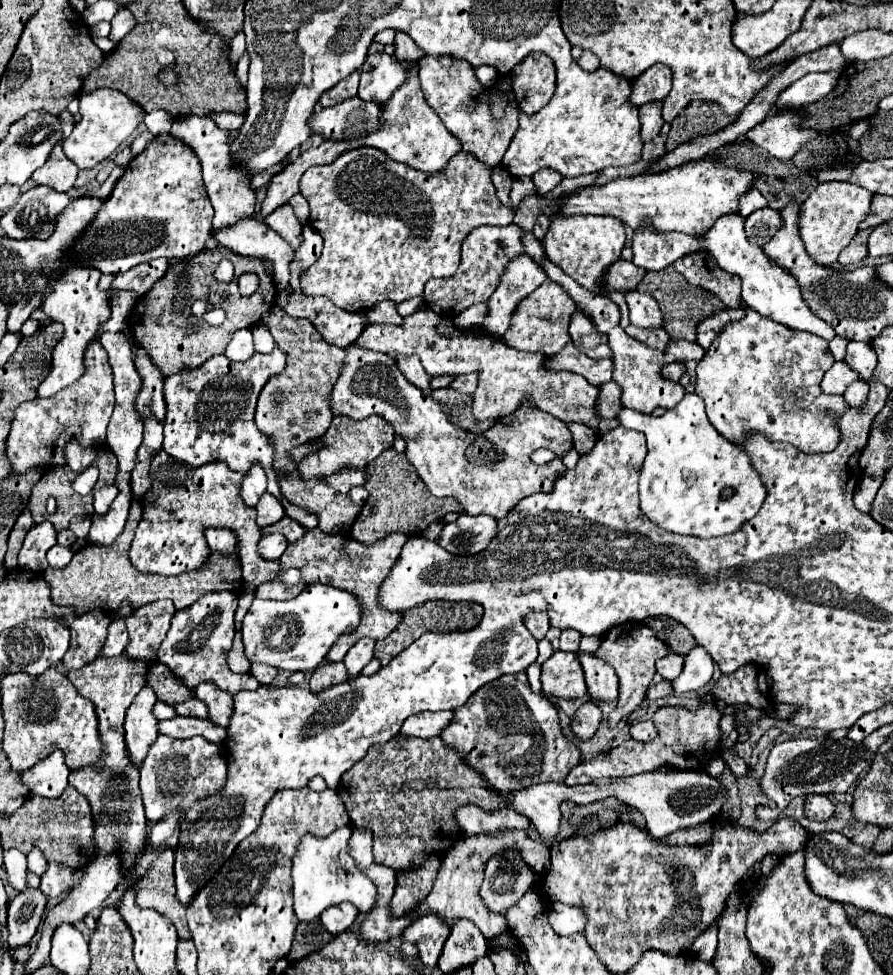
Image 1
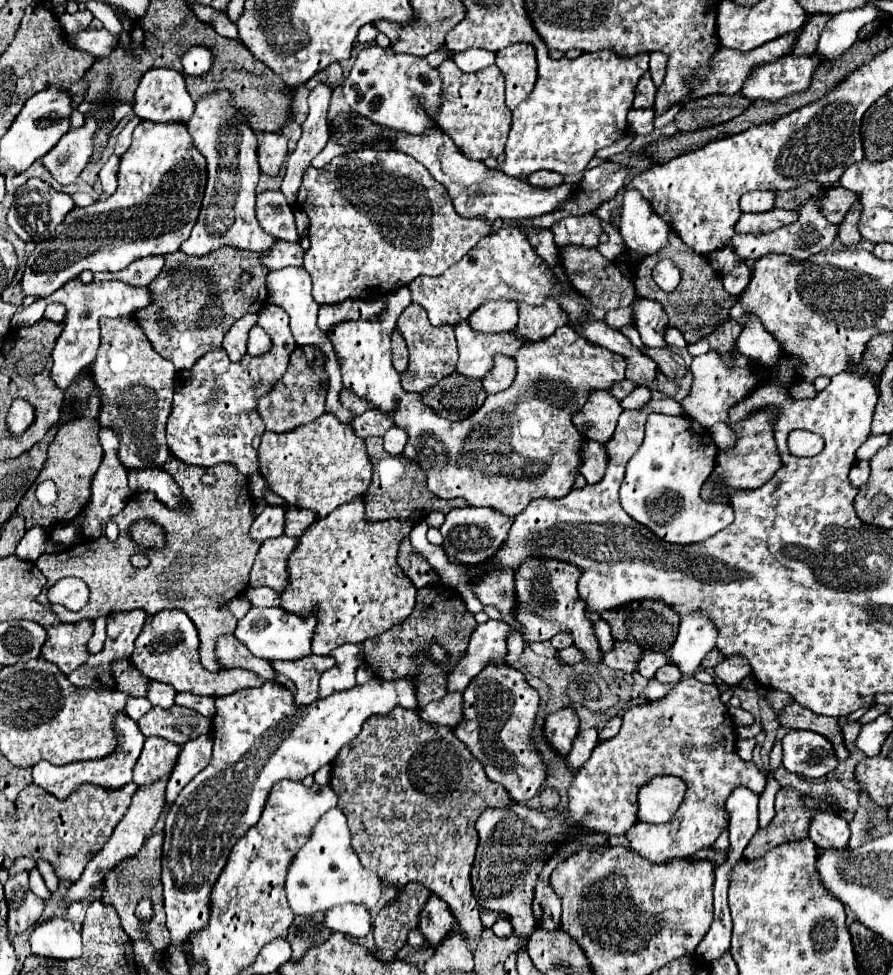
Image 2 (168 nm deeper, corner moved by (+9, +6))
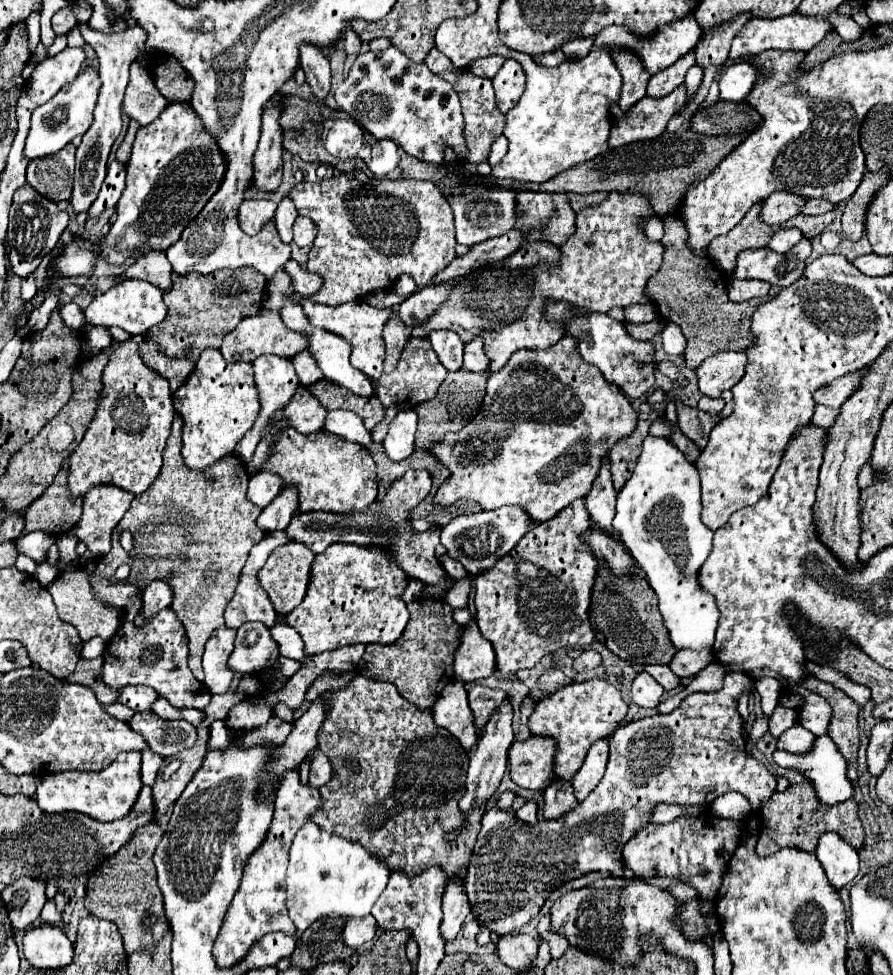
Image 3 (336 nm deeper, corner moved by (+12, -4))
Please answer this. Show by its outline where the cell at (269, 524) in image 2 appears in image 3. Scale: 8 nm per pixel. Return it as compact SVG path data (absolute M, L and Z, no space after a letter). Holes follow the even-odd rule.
M280 491L280 495L274 497L274 501L266 509L262 509L256 523L264 533L284 531L292 519L292 515L296 513L296 509L298 509L298 493Z

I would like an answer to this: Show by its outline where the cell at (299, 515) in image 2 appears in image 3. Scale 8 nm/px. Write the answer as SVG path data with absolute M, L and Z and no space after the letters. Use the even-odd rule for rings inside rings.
M406 471L386 493L382 501L374 501L366 511L356 511L356 513L340 513L340 515L330 515L326 511L310 511L304 515L294 515L286 535L292 541L304 543L310 551L322 553L330 543L354 543L354 545L386 545L398 555L398 563L402 563L402 569L408 573L408 577L416 577L428 585L438 585L446 587L446 583L452 579L438 557L434 557L434 547L440 543L440 533L438 531L426 531L422 535L414 535L410 531L410 521L408 521L408 511L414 509L432 489L432 479L428 471Z

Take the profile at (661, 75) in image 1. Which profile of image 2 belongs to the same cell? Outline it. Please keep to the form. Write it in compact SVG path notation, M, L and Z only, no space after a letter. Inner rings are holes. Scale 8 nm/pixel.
M651 53L651 63L649 63L649 73L653 77L653 83L657 87L661 87L665 73L667 73L667 59L663 53Z

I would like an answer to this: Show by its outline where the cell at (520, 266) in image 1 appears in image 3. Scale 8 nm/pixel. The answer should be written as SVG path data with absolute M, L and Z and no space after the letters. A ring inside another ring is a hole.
M474 337L464 347L464 367L470 371L484 371L486 369L486 355L482 349L482 337Z

